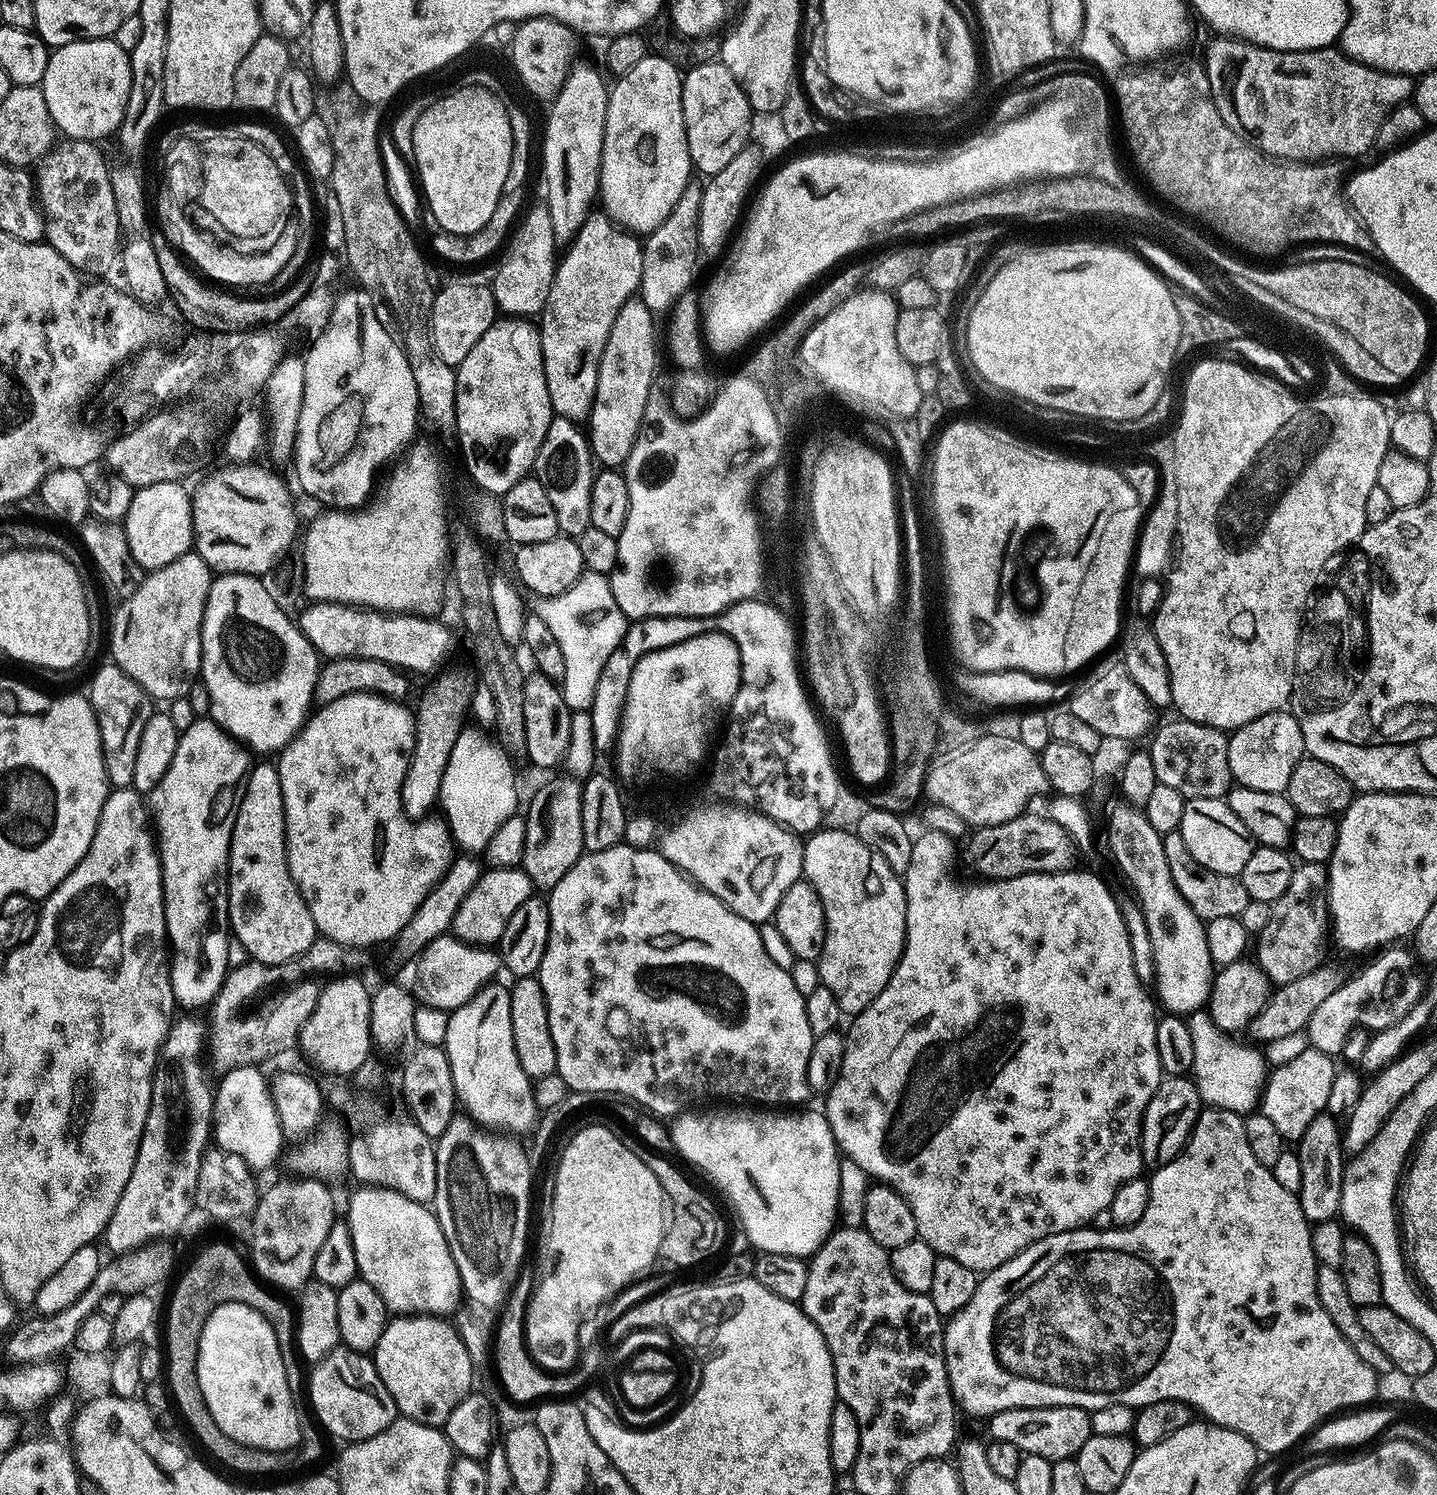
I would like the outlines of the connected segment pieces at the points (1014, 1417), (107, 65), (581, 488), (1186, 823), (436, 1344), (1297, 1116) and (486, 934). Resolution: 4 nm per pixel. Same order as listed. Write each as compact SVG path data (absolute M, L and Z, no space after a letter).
M1062 1406L1061 1408L1011 1408L997 1412L995 1416L987 1421L992 1440L1010 1442L1021 1454L1029 1456L1041 1456L1050 1461L1070 1460L1075 1457L1077 1452L1086 1446L1086 1442L1094 1435L1092 1430L1092 1417L1089 1409L1071 1408Z
M105 38L102 40L72 40L68 44L64 44L62 47L55 49L48 57L48 65L46 66L46 74L42 81L42 91L44 97L46 98L46 106L50 110L50 118L52 119L53 125L57 129L60 128L64 131L63 135L70 140L90 140L93 142L101 142L108 135L119 133L120 123L124 121L124 115L126 114L126 108L128 106L128 99L130 98L130 86L132 82L132 62L129 56L129 53L126 53L122 50L122 46L118 46L115 42L115 39Z
M553 415L534 465L534 475L537 480L542 482L546 494L550 498L550 506L554 506L556 511L560 532L573 538L582 535L592 523L590 490L594 475L592 468L594 457L589 441L586 439L585 433L583 436L576 428L579 427L567 416Z
M1194 797L1184 805L1182 822L1179 829L1190 854L1206 870L1214 870L1218 874L1239 876L1242 866L1250 859L1254 841L1250 830L1246 830L1246 822L1234 814L1227 799L1214 797Z
M401 1315L399 1318L389 1319L382 1338L374 1349L376 1369L386 1390L390 1390L394 1398L397 1413L401 1417L415 1420L421 1426L447 1425L453 1410L473 1391L470 1354L463 1345L459 1331L453 1325L451 1328L447 1322L447 1319L437 1318L435 1315Z
M1311 1046L1302 1050L1298 1058L1271 1069L1263 1086L1262 1111L1270 1122L1274 1122L1274 1127L1285 1141L1292 1142L1299 1138L1306 1126L1310 1126L1310 1122L1314 1122L1314 1118L1327 1109L1337 1069L1338 1064L1333 1057Z
M523 867L488 868L481 871L475 886L462 898L452 919L451 931L457 940L473 946L492 946L495 940L503 941L504 931L507 930L512 915L514 920L533 892L532 883Z

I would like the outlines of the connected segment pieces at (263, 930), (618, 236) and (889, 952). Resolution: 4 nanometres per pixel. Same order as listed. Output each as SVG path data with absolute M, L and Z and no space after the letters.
M264 800L256 804L260 812L244 816L237 808L236 821L232 831L232 849L228 855L228 922L235 943L240 944L263 966L288 964L318 939L316 923L292 881L288 869L288 846L284 838L284 800L276 800L272 812L264 812Z
M599 215L582 225L568 246L568 254L557 263L548 302L538 320L544 372L558 372L560 358L574 358L578 374L594 374L596 380L614 318L639 289L644 257L641 241L617 227L607 215Z
M848 830L811 833L804 847L803 875L824 901L824 949L818 961L819 983L834 994L841 1013L855 1014L866 1010L866 1006L882 994L904 954L904 942L908 939L908 895L904 893L904 881L879 854Z

